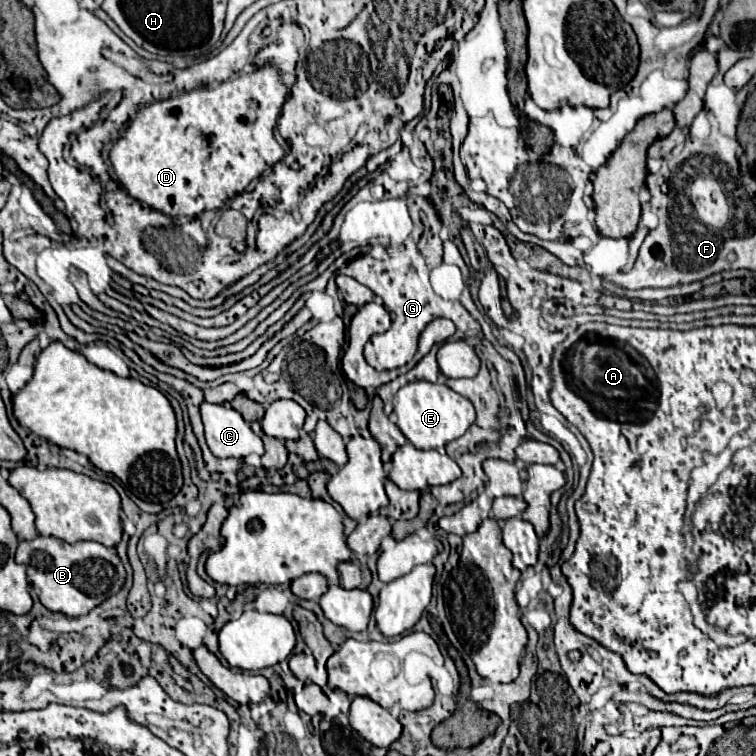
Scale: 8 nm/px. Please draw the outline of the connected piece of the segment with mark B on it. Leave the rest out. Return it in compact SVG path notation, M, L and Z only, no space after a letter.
M36 535L30 541L20 541L16 561L26 565L28 581L38 593L40 603L50 611L60 611L68 617L90 613L110 595L118 593L124 585L126 571L114 549L96 541L66 543L58 537Z

